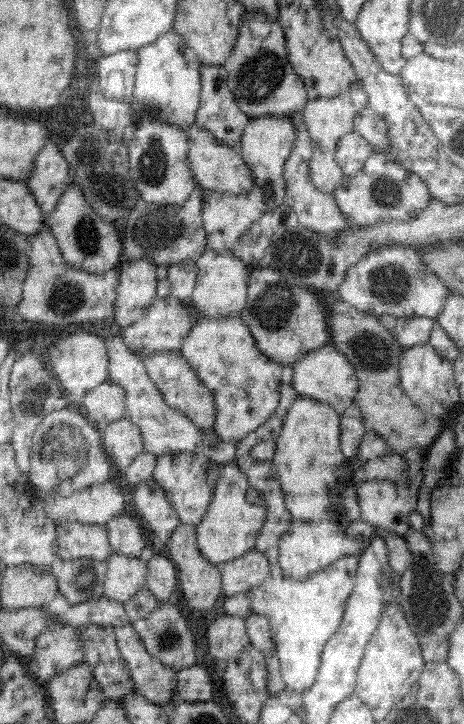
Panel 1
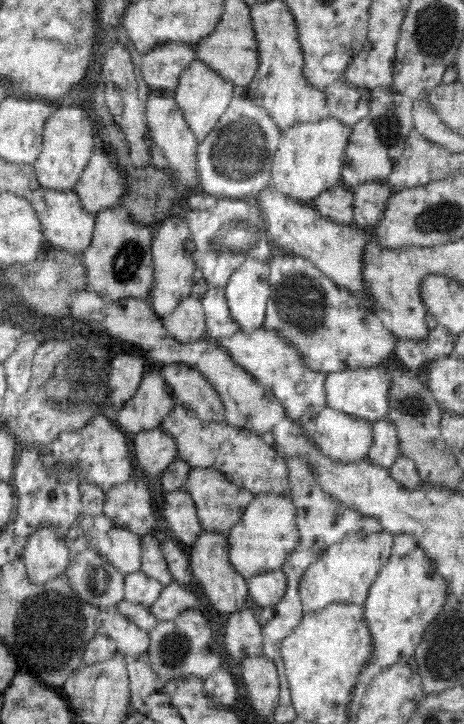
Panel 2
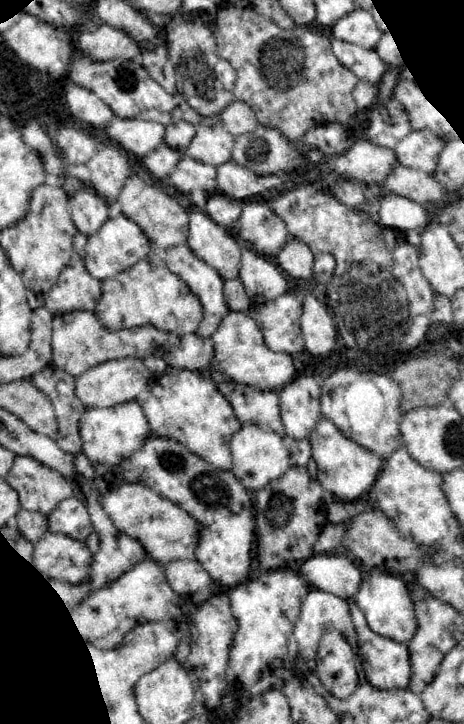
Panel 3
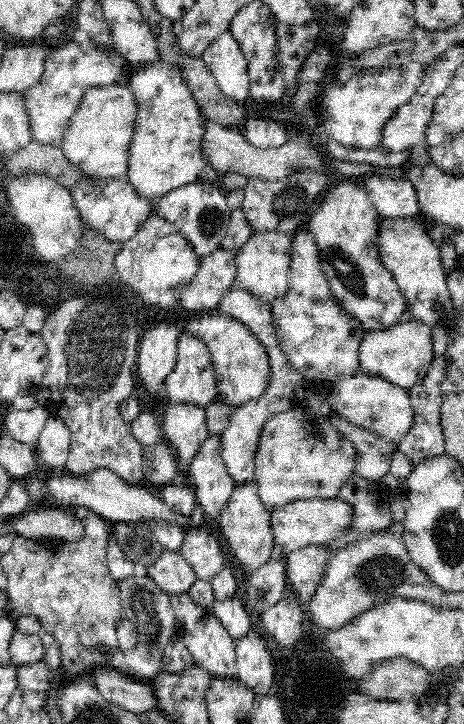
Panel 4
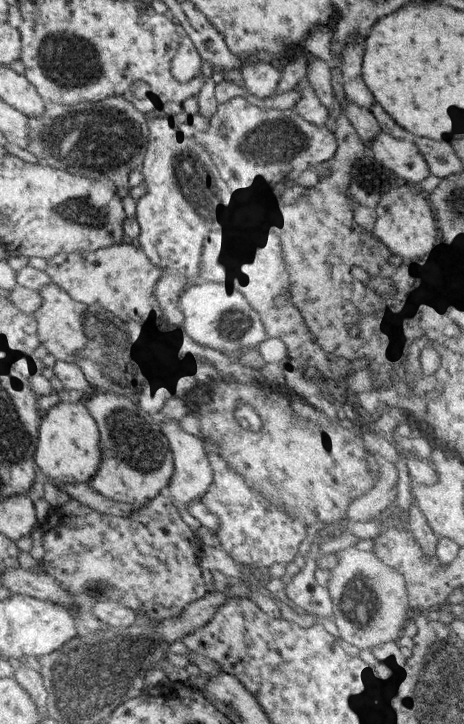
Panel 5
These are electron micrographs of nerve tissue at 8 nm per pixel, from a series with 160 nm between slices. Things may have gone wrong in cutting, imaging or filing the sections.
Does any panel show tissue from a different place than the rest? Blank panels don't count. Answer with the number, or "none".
5

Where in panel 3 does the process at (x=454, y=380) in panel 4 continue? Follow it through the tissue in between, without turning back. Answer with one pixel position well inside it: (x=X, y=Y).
(x=57, y=386)

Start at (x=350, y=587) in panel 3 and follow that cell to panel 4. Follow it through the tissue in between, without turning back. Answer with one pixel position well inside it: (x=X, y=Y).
(x=264, y=134)

